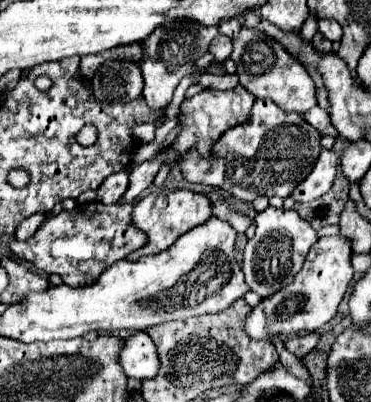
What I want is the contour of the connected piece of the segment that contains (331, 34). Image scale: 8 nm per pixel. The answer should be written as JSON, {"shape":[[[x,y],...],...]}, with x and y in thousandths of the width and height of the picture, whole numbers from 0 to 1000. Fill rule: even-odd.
{"shape":[[[857,47],[857,82],[868,82],[889,102],[916,102],[922,97],[922,67],[900,47]]]}

